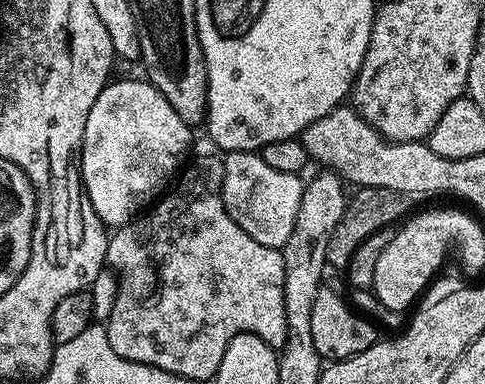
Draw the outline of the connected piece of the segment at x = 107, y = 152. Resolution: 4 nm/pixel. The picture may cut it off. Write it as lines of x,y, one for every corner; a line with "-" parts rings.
114,79
106,84
96,103
92,103
92,111
88,111
88,123
84,127
80,162
82,185
86,188
96,215
107,227
128,225
139,216
167,188
166,180
183,168
187,160
186,152
190,149
191,126
184,119
180,119
180,115
176,115
172,103
164,99
164,95
155,85
151,85
149,80
141,80

